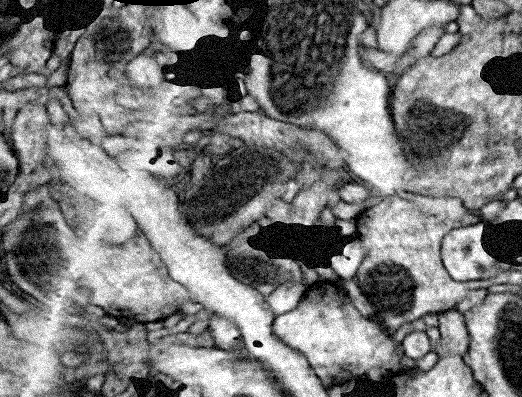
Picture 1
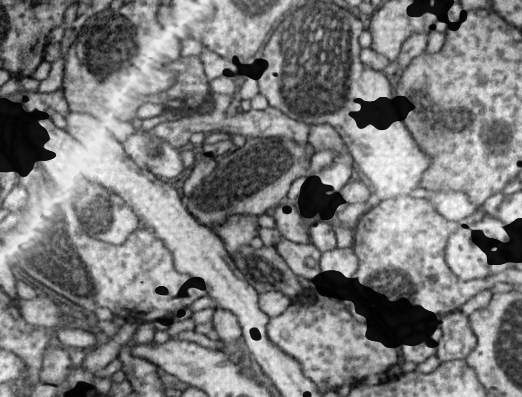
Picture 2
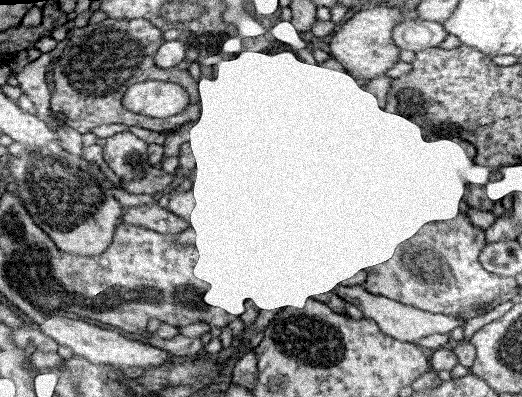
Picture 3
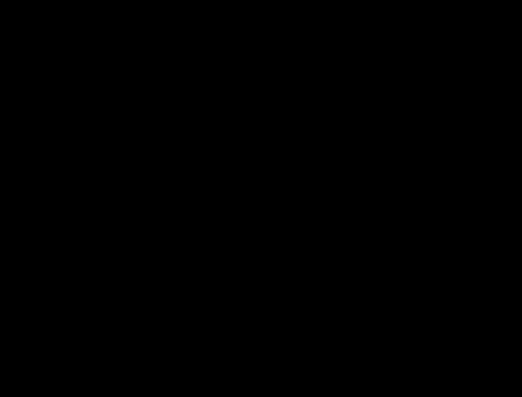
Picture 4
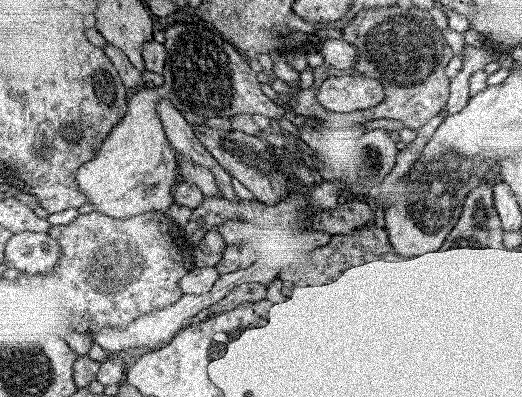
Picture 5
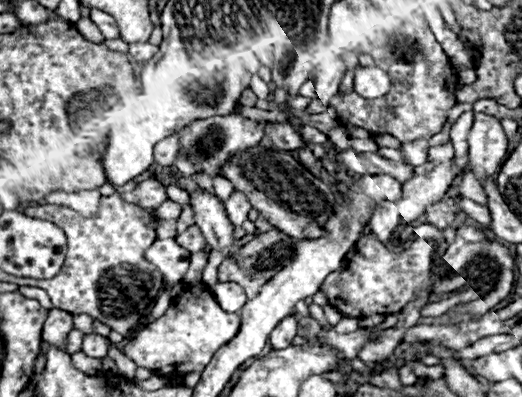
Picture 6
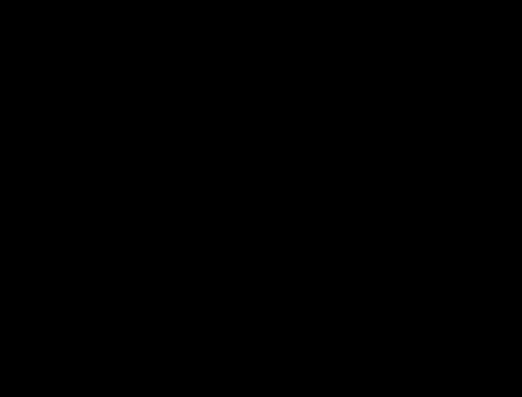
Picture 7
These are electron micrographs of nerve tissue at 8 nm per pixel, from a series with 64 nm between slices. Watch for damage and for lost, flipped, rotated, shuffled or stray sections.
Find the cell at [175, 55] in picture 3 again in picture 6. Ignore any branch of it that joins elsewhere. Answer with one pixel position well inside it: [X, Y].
[371, 82]

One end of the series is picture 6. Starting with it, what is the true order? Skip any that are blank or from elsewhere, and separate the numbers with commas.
6, 1, 2, 5, 3

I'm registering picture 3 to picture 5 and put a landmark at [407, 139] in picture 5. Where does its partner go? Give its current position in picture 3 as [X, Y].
[93, 143]

